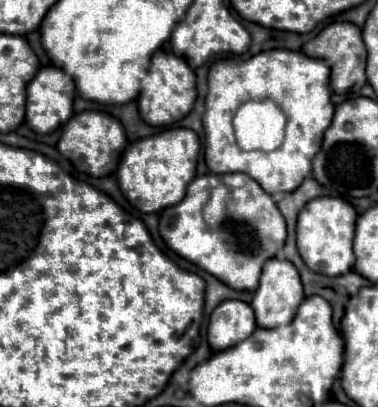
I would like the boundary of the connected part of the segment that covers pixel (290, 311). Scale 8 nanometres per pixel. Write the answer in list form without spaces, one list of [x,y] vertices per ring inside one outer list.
[[[280,257],[268,259],[262,267],[262,275],[260,275],[260,285],[254,291],[254,299],[252,299],[252,309],[256,315],[256,323],[262,329],[274,329],[280,325],[286,325],[294,319],[298,305],[302,303],[304,293],[302,293],[302,281],[300,275],[296,271],[296,267]]]

